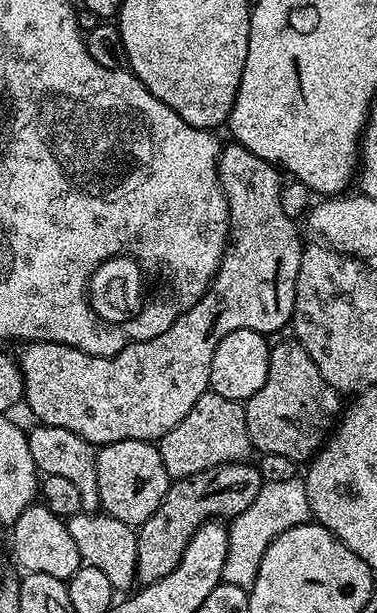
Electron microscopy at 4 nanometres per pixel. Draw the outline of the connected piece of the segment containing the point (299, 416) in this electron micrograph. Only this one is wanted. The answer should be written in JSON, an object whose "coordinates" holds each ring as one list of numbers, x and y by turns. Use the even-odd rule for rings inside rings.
{"coordinates":[[288,338,282,344,274,343,269,350,269,365,267,366,267,382,250,400,244,401,245,417,247,418,247,434,250,445,258,453,279,454,296,462,312,461,329,439,339,417,343,412,342,393,332,388,319,374,319,366,311,362,311,354,296,339]]}

